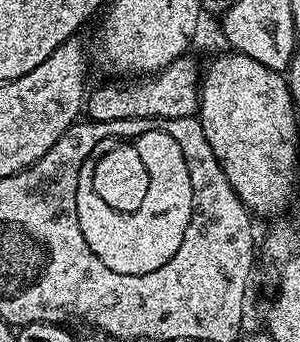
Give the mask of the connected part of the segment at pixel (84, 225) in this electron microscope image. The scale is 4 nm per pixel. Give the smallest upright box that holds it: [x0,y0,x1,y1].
[75,134,193,274]

